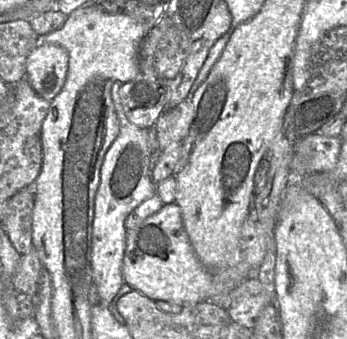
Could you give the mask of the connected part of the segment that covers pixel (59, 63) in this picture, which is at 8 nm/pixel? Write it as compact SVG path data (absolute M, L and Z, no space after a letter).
M41 42L28 56L26 79L38 95L51 102L65 85L68 65L64 48Z

